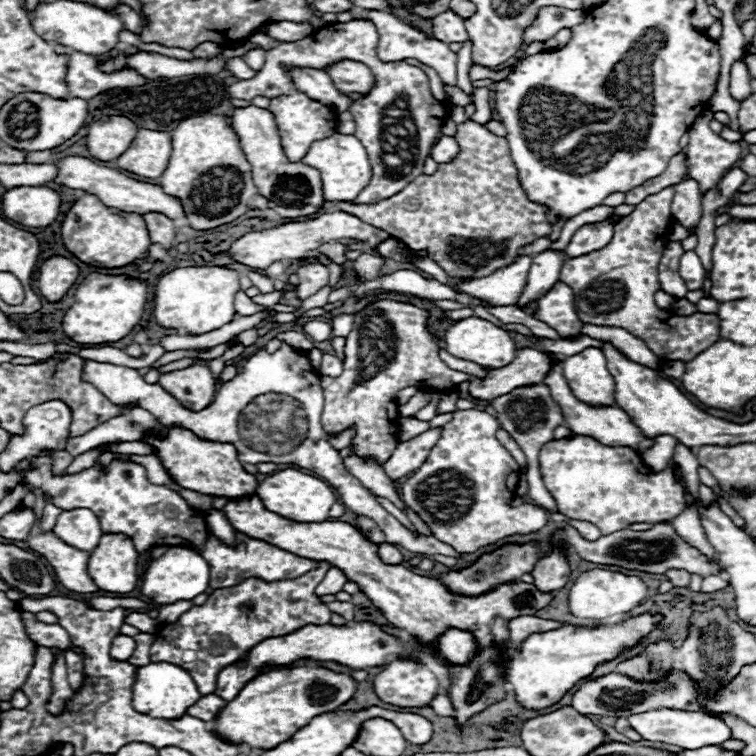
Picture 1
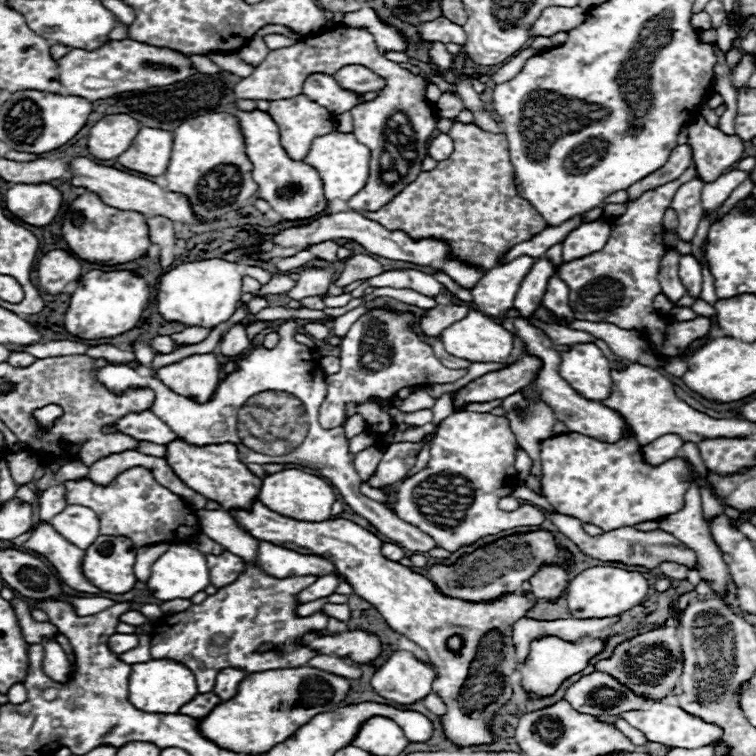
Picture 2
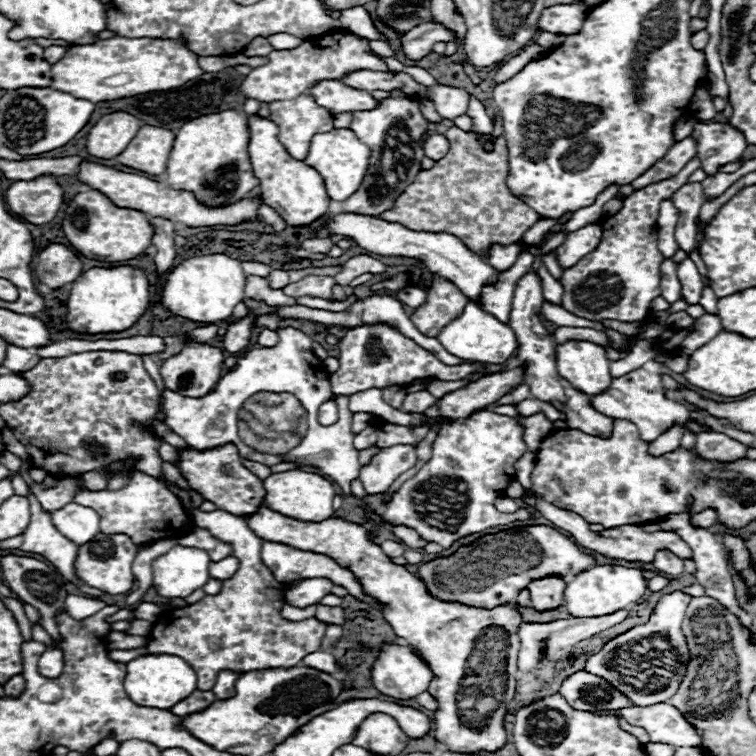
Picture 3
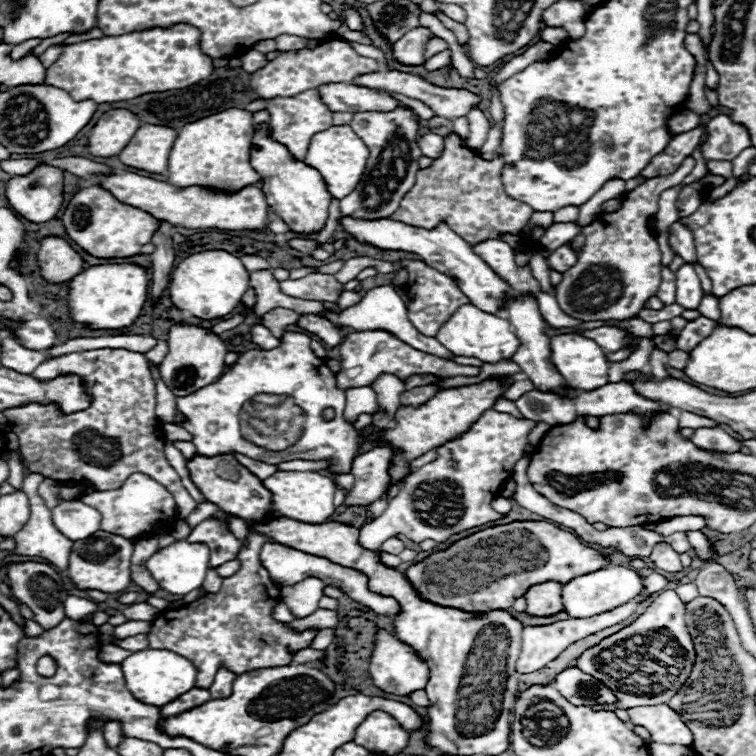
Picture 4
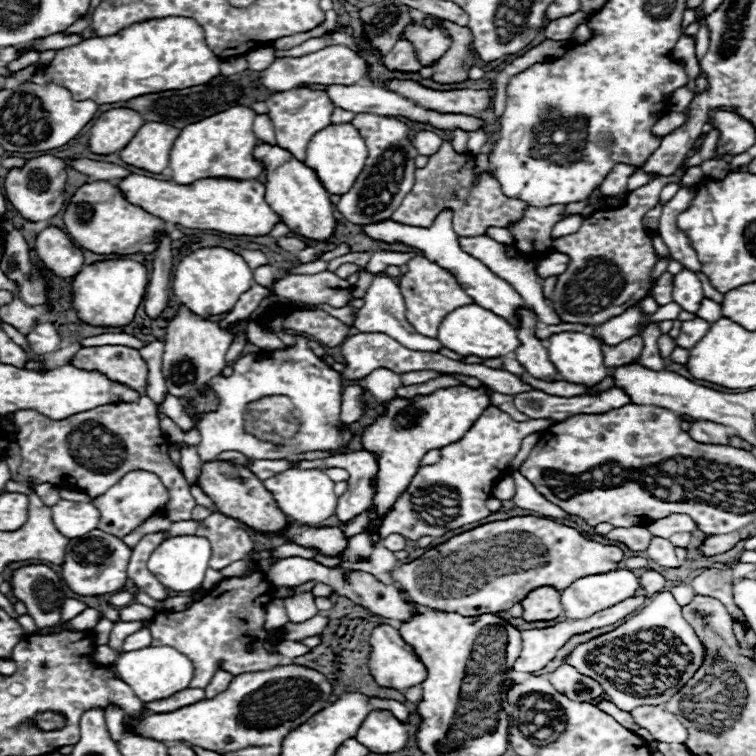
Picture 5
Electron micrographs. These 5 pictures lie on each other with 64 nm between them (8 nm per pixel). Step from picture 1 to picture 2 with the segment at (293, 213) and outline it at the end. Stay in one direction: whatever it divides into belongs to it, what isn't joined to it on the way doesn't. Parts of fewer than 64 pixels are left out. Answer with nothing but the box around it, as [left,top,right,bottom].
[236,110,328,220]

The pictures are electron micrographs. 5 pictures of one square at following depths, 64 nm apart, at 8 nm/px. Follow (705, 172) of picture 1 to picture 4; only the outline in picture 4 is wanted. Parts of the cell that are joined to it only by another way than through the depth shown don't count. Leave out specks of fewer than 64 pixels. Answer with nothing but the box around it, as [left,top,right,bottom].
[702,116,752,160]

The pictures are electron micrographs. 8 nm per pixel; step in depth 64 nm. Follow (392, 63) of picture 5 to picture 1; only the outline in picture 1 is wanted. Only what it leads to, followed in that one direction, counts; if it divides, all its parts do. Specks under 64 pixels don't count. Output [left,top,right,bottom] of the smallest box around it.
[432,10,464,42]

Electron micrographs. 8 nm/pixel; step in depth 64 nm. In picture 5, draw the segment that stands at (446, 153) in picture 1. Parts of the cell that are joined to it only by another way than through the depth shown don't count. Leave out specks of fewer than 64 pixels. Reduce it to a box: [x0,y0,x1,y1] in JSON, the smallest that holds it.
[414,132,442,156]

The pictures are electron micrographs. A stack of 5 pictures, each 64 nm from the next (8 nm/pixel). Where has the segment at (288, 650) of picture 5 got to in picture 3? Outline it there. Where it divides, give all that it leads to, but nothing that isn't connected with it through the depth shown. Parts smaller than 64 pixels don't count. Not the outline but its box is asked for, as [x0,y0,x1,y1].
[302,652,344,674]

